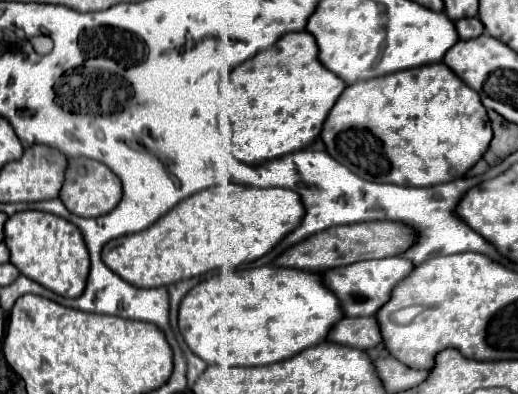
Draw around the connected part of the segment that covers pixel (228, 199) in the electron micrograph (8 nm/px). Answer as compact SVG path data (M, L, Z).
M217 185L191 195L151 229L109 241L101 259L135 287L171 285L213 269L239 269L257 261L297 229L303 217L305 207L291 189Z

